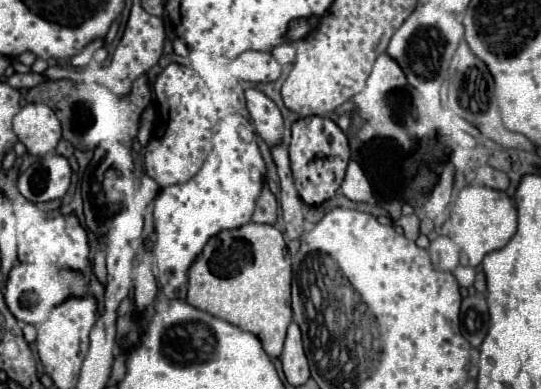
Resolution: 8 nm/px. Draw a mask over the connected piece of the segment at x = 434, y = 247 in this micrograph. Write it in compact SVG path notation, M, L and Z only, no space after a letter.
M447 236L435 238L429 246L429 254L431 254L431 262L433 262L433 266L437 266L437 270L451 272L459 266L459 250Z

